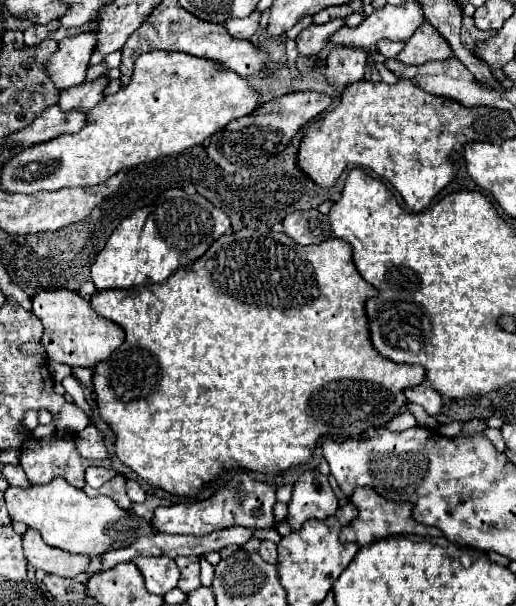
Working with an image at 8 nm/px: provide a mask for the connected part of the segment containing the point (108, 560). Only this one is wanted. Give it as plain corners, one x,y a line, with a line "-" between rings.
230,526
230,528
222,528
216,530
212,534
206,536
172,536
172,534
156,534
156,536
144,536
138,542
134,542
128,548
116,550
116,552
106,552
102,556
102,570
108,570
110,566
116,566
120,562
128,562
134,560
136,556
170,556
170,558
178,558
178,556
204,556
212,550
222,550
228,544
234,546
244,546
250,538
252,538
254,530
252,528
244,528
244,526

